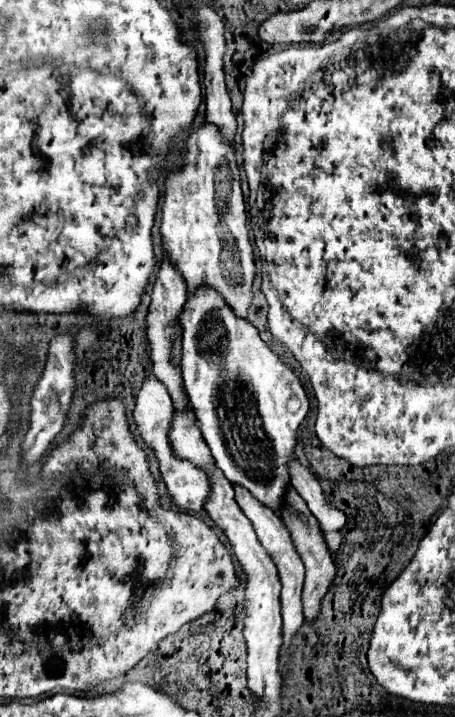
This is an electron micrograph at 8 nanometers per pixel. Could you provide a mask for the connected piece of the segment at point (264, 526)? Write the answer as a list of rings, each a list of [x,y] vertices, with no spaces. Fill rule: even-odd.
[[[238,484],[232,486],[234,492],[236,492],[236,502],[240,504],[240,510],[244,512],[244,516],[248,516],[248,520],[252,522],[254,530],[256,530],[256,536],[260,540],[260,544],[266,548],[266,552],[270,554],[272,562],[276,564],[278,568],[278,576],[280,576],[280,582],[282,582],[282,596],[280,596],[280,602],[282,602],[282,620],[284,620],[284,646],[282,646],[282,654],[280,658],[286,660],[286,648],[290,644],[290,638],[292,634],[302,626],[304,622],[304,614],[302,614],[302,602],[300,602],[300,592],[302,592],[302,584],[304,584],[304,564],[290,540],[290,534],[286,530],[286,526],[282,524],[280,516],[276,512],[272,512],[272,508],[260,504],[246,488],[240,488]]]

